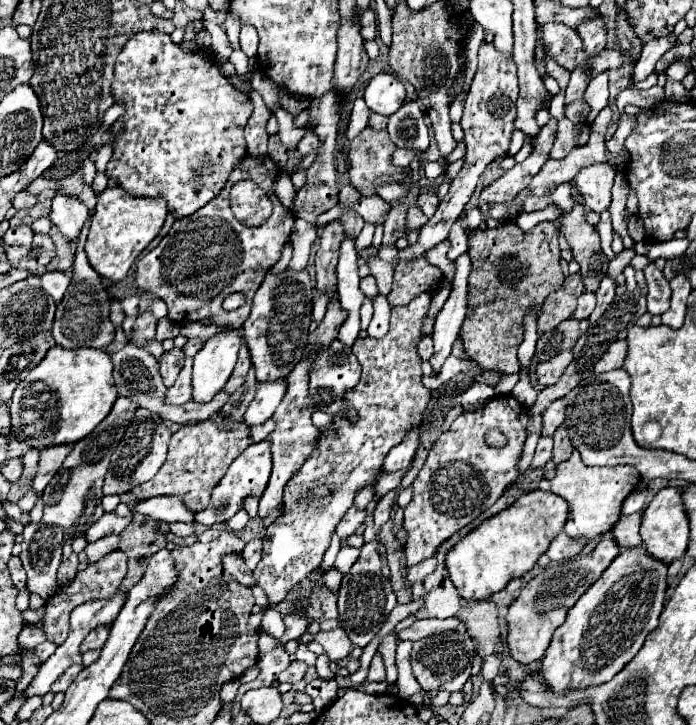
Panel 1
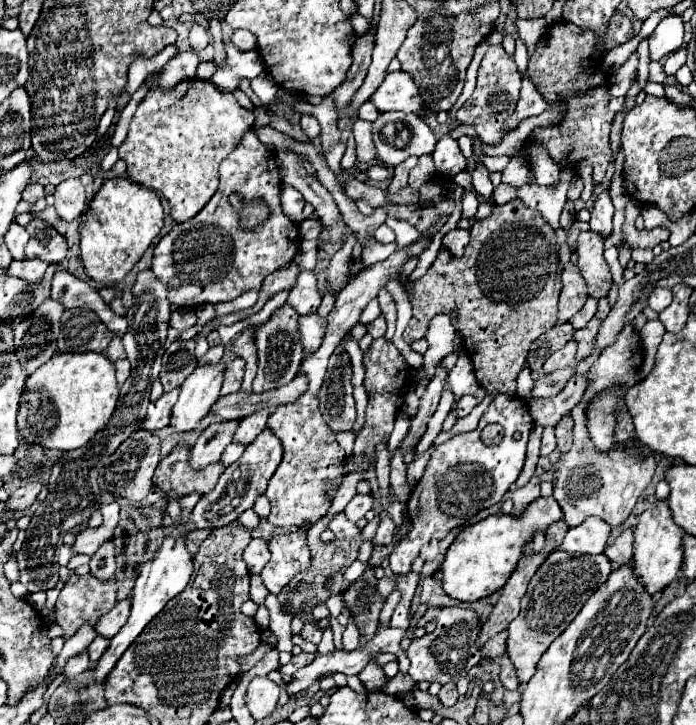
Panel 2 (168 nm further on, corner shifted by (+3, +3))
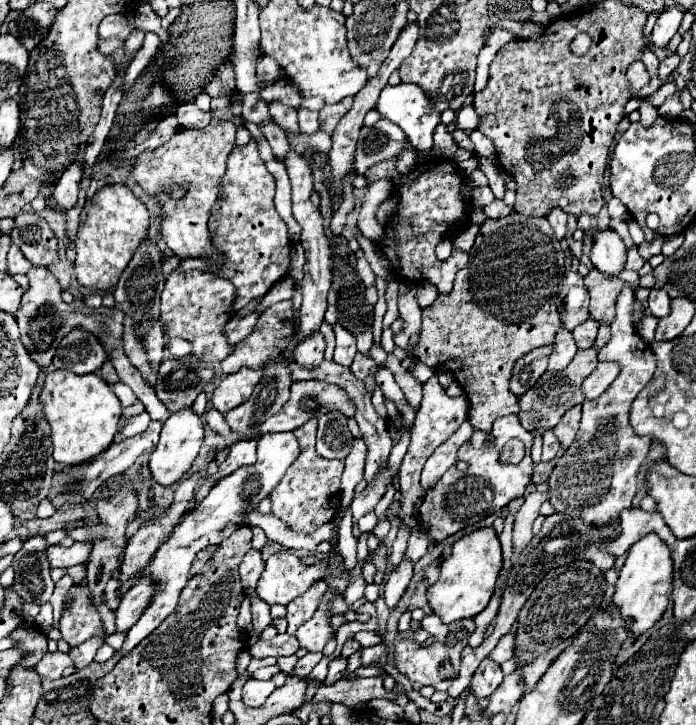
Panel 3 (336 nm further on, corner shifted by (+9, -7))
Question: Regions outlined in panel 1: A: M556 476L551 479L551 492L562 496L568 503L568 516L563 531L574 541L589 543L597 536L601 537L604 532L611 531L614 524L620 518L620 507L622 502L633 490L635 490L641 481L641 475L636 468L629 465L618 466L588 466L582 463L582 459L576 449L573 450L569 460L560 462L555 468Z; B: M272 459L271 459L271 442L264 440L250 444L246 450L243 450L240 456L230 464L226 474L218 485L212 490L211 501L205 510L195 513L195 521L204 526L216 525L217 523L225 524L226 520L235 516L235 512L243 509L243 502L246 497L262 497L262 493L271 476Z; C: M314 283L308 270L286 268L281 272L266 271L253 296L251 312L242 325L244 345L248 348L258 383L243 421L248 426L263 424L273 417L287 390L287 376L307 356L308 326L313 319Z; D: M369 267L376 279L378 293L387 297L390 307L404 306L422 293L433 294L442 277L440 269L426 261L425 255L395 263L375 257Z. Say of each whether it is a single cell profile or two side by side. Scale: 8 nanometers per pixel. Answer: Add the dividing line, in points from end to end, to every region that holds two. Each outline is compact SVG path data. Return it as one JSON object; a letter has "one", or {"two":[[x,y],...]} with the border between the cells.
{"A":"one","B":"one","C":{"two":[[286,379],[278,378],[258,383]]},"D":{"two":[[395,263],[391,286],[386,294],[387,296]]}}

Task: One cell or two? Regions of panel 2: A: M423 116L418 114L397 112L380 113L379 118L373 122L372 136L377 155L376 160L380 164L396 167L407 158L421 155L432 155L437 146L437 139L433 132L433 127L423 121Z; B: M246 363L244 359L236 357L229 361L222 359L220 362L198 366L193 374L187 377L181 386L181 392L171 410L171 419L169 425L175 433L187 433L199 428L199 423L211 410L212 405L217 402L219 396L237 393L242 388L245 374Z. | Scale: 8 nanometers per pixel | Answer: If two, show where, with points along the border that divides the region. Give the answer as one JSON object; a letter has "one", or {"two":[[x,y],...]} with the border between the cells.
{"A":"one","B":{"two":[[227,361],[224,366],[222,383],[219,389],[220,395]]}}

